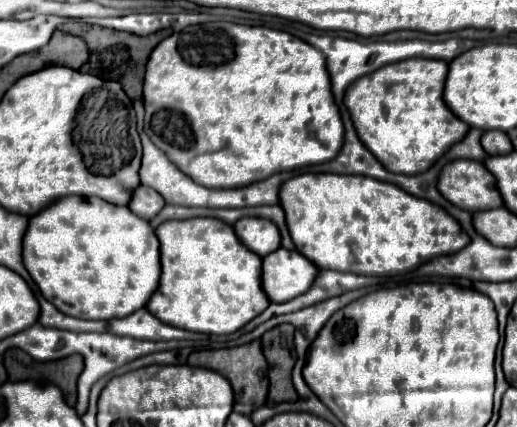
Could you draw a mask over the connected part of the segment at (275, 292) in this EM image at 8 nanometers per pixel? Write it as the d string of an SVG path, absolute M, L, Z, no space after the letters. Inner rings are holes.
M280 248L262 258L262 290L270 302L288 302L312 286L318 268L300 252Z

